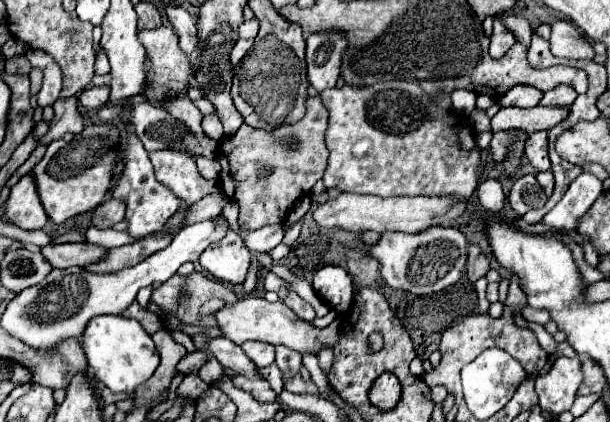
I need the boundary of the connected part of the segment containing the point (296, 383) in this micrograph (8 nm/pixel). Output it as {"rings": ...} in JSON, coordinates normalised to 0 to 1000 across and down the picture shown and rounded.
{"rings":[[[492,884],[479,889],[479,898],[472,898],[466,908],[466,917],[469,917],[469,927],[479,927],[479,931],[518,931],[521,936],[518,912],[511,903],[498,903]]]}

